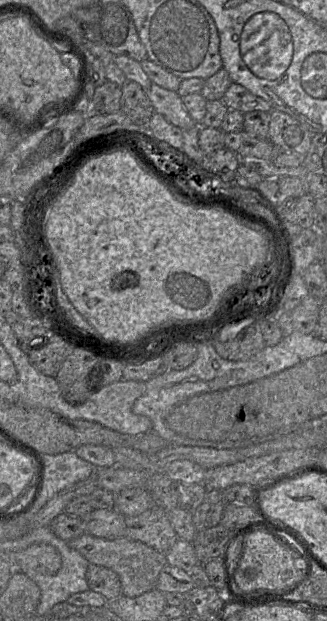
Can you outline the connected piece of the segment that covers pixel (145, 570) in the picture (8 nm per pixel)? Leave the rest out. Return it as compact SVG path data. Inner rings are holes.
M85 533L67 543L84 556L90 564L103 566L114 571L121 582L121 594L126 597L137 597L155 589L161 570L167 565L164 553L141 541L127 537L108 540Z

